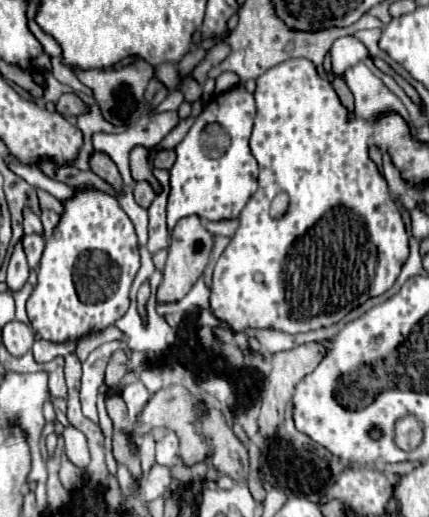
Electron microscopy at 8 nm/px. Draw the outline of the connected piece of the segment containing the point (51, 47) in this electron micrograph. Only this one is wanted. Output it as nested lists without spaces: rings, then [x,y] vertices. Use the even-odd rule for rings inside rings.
[[[29,19],[29,29],[31,29],[31,33],[41,41],[43,49],[45,49],[51,57],[61,59],[61,47],[59,47],[59,43],[57,43],[51,35],[45,35],[45,31],[41,31],[41,27],[39,27],[33,19]]]

